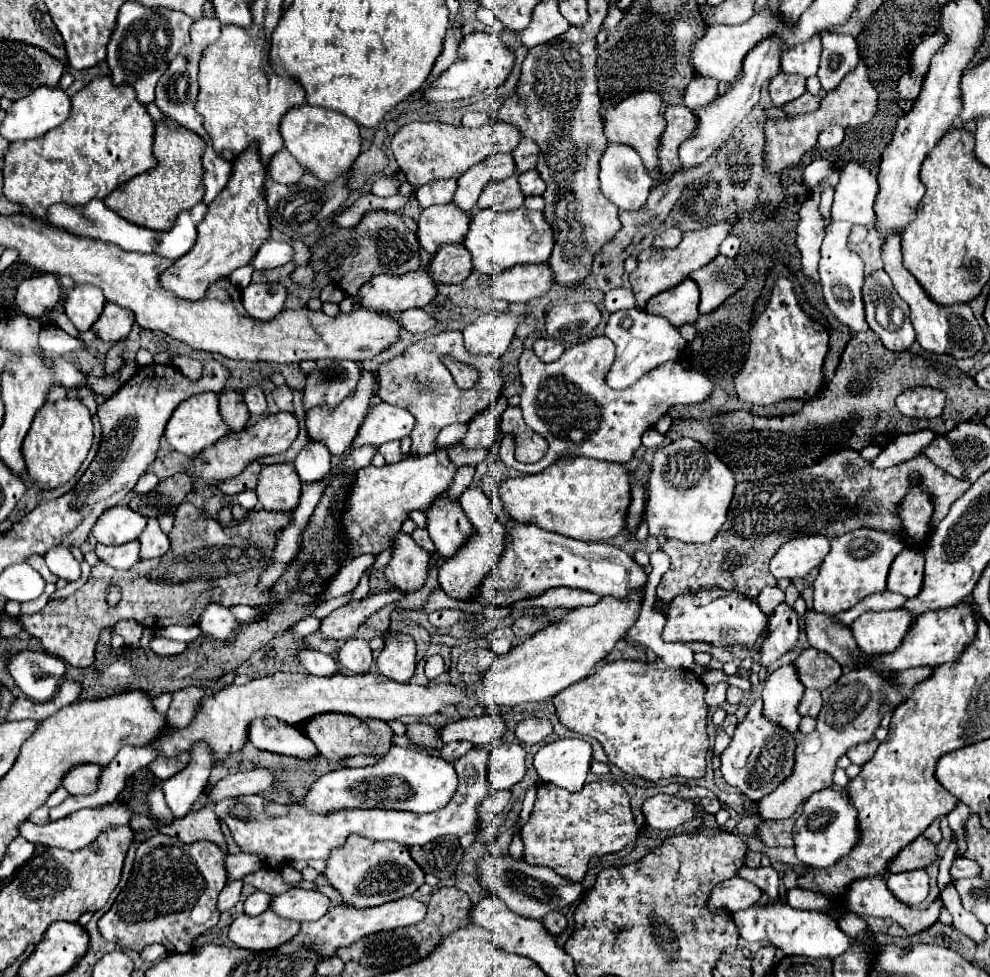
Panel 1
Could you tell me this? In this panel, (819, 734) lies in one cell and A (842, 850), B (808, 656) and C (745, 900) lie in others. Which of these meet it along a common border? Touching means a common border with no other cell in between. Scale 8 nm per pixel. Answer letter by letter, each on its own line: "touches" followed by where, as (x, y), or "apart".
A: touches (816, 793)
B: touches (833, 682)
C: apart

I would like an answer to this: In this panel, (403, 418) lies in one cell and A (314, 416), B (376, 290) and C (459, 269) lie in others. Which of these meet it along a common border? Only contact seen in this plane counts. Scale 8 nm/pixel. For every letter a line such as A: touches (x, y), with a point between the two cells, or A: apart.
A: touches (361, 424)
B: apart
C: apart

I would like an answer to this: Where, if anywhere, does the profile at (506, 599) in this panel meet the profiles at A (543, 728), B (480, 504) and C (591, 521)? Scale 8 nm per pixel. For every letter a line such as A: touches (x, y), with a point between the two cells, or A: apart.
A: apart
B: touches (493, 566)
C: touches (559, 533)

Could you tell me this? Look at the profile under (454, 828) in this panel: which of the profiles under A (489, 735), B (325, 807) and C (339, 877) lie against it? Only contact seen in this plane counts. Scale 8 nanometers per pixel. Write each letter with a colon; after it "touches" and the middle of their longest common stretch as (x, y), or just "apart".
A: touches (480, 746)
B: touches (356, 809)
C: touches (369, 839)

